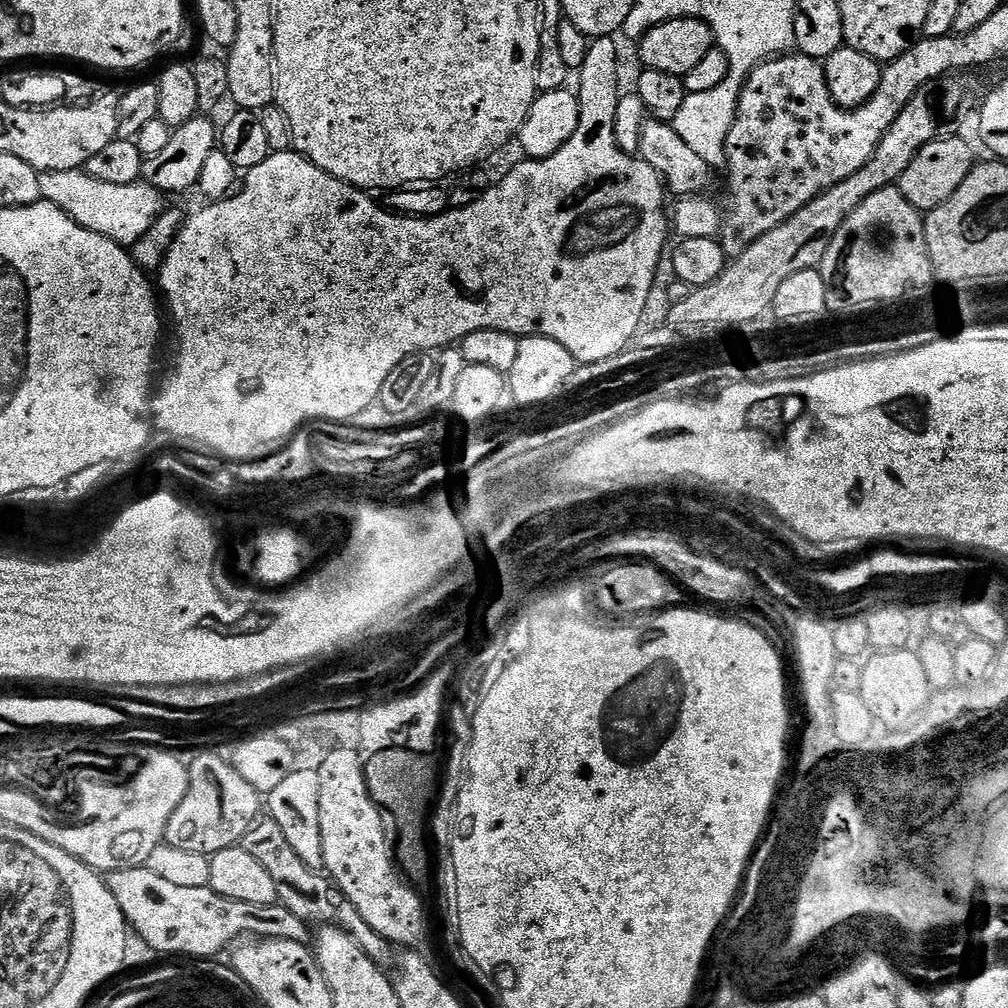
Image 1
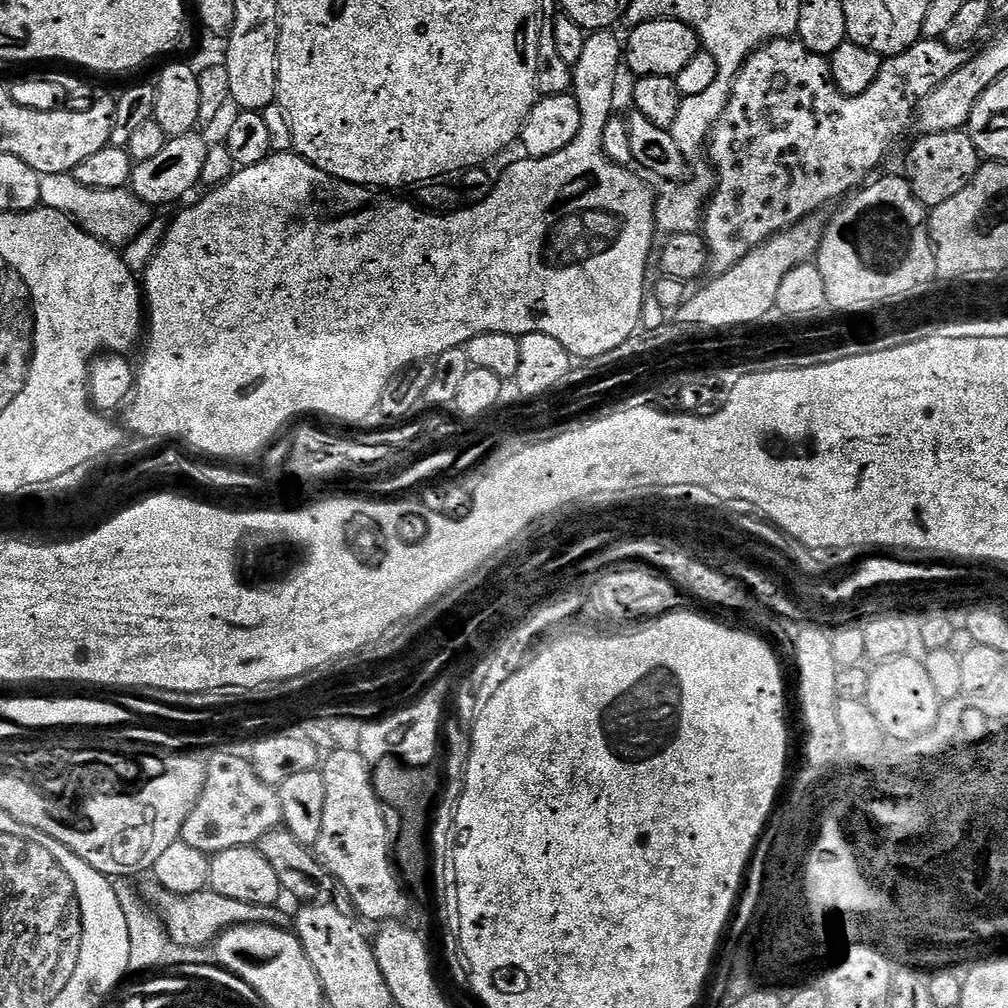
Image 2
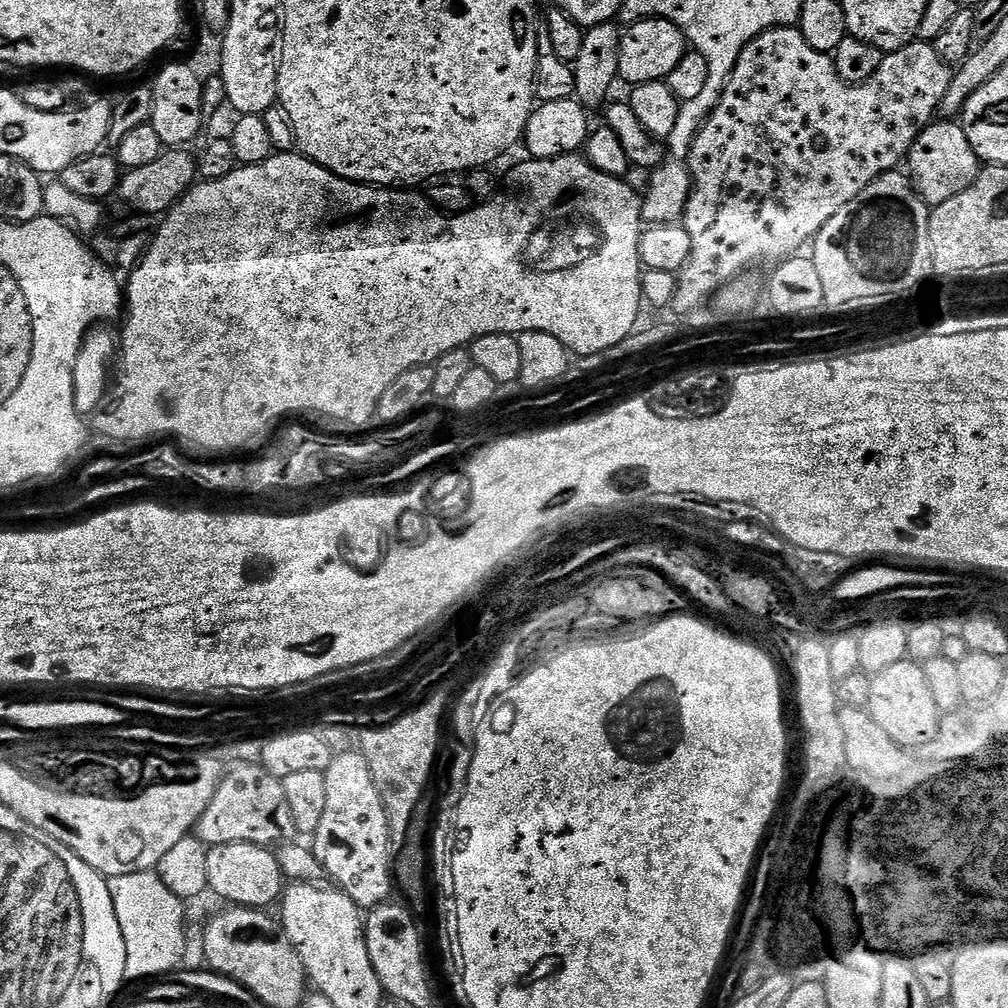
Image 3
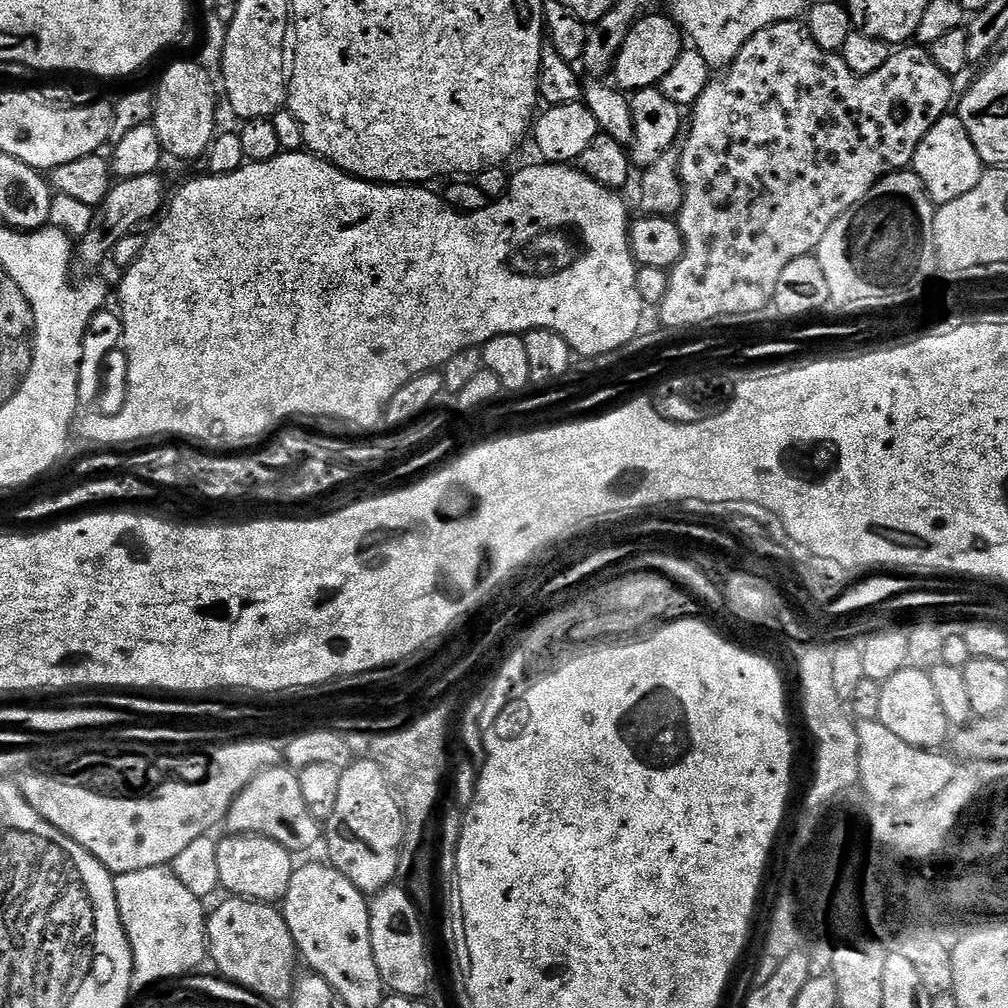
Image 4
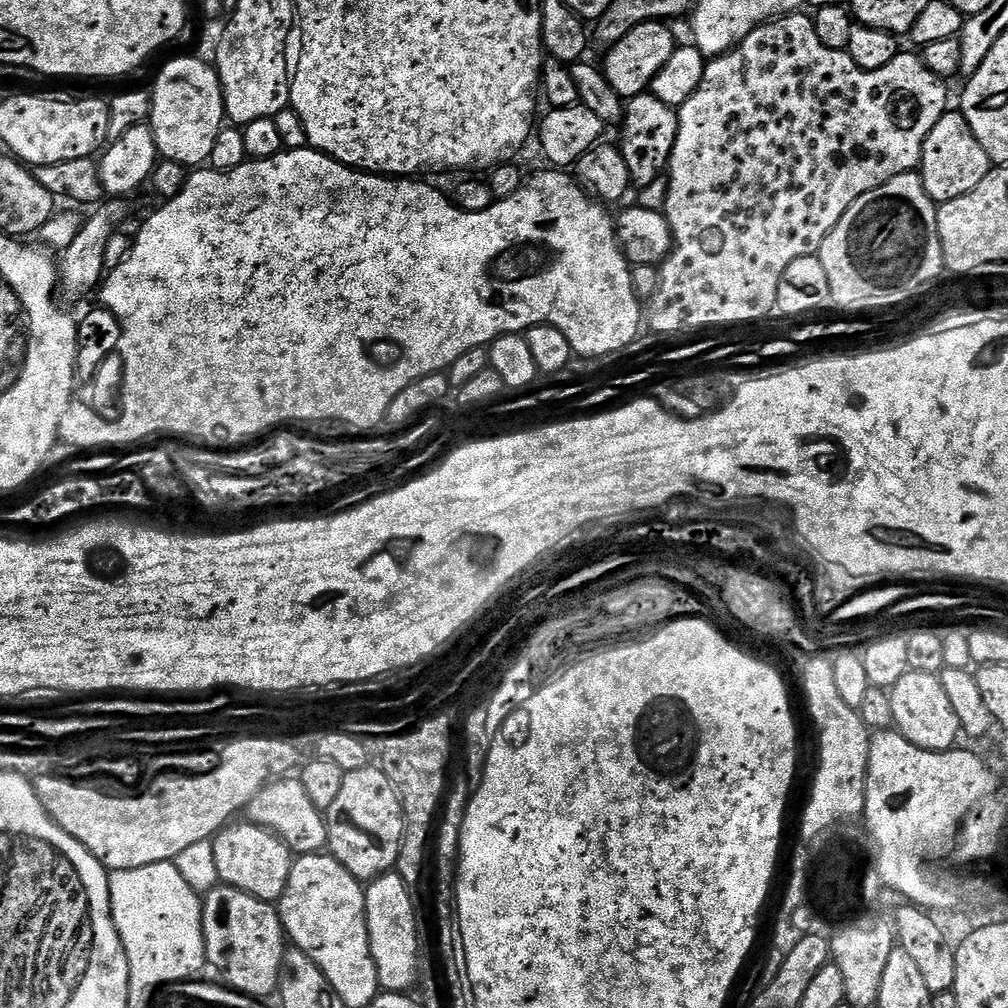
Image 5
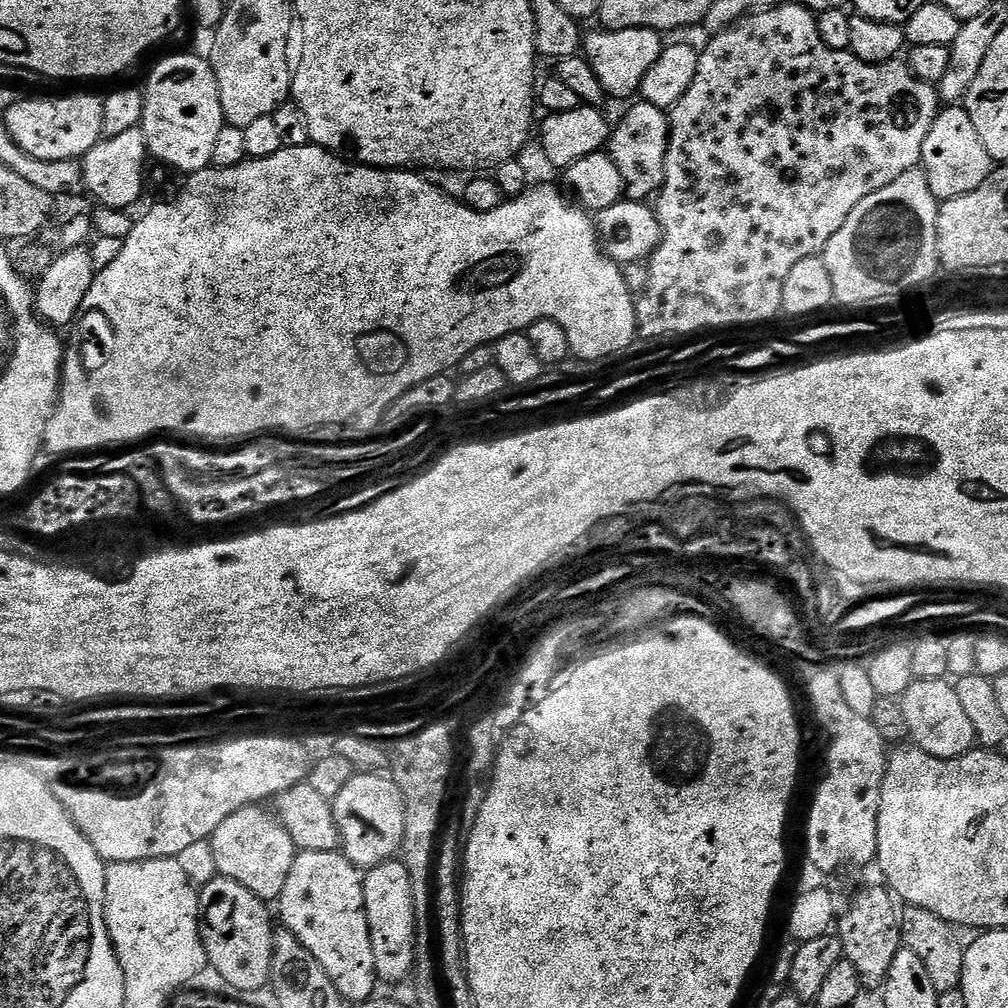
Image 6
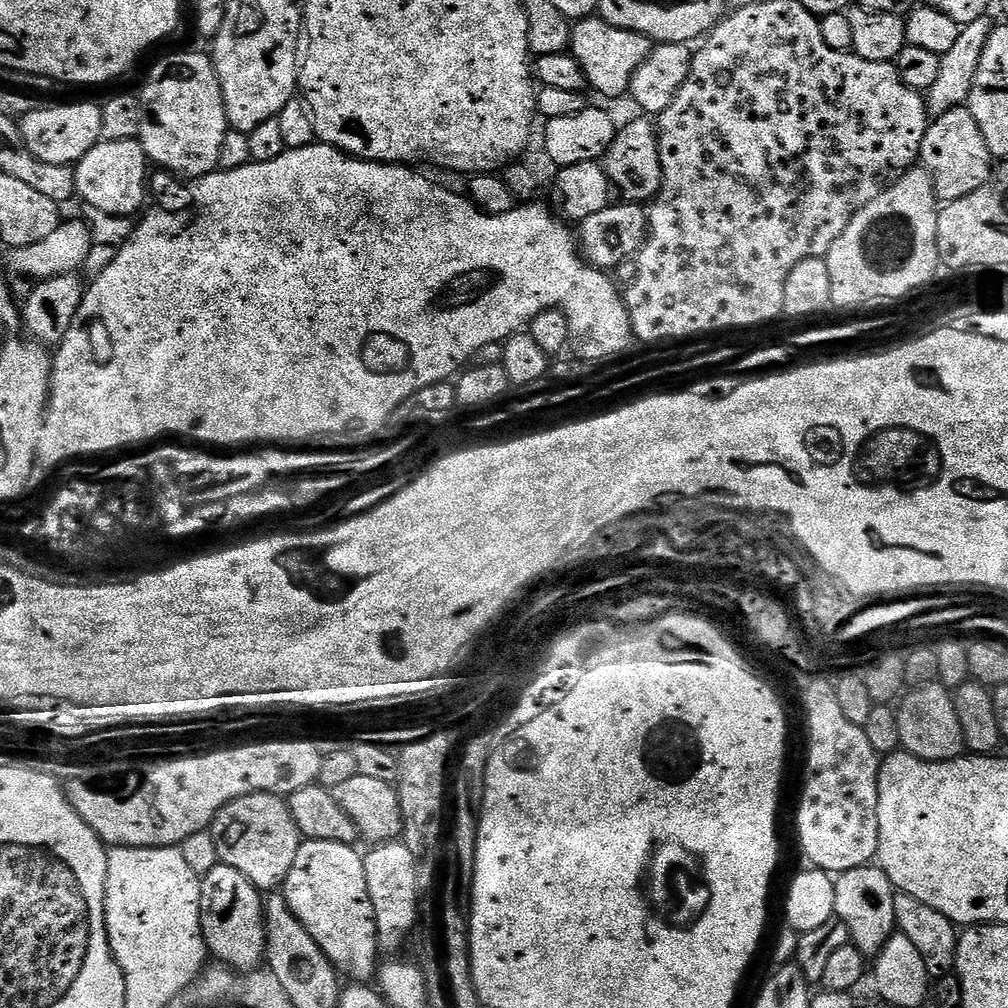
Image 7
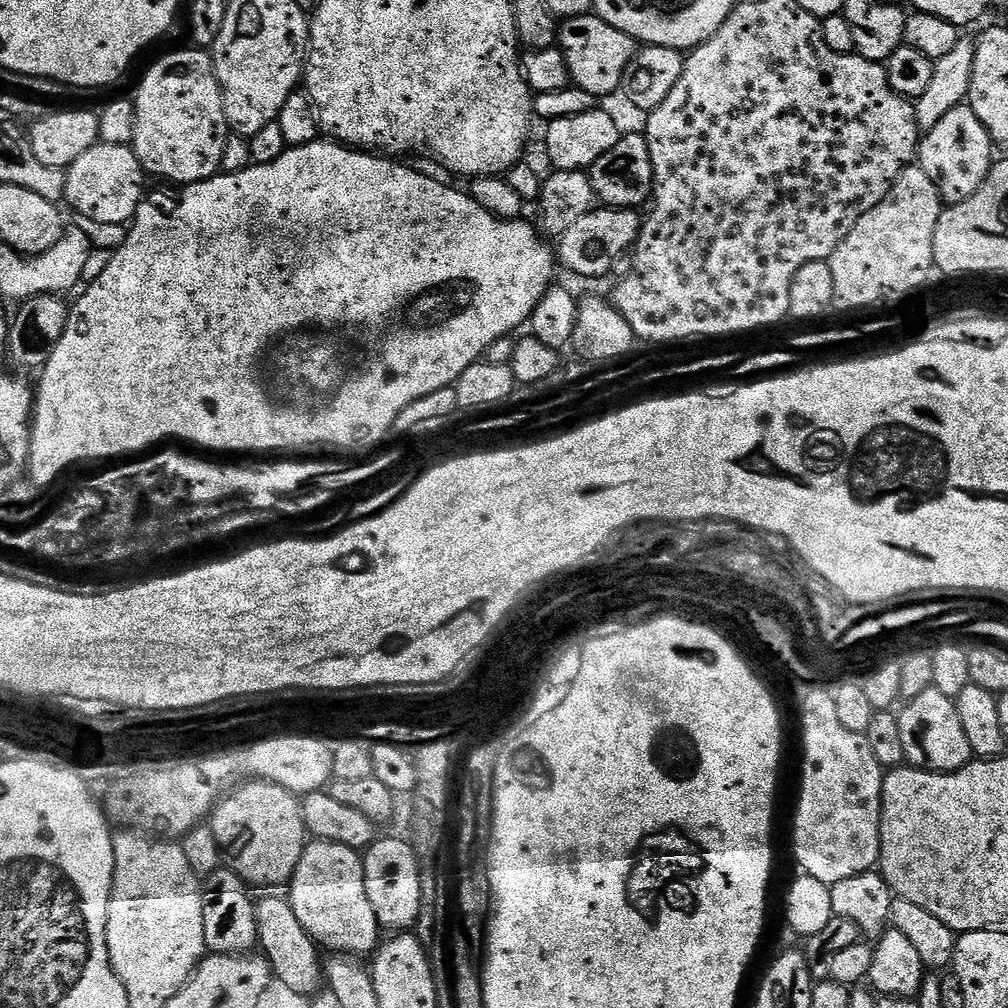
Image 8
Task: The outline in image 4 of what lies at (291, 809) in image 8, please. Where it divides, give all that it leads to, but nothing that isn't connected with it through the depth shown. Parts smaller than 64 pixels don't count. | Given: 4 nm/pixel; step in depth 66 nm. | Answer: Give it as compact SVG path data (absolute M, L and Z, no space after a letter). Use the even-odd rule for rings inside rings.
M235 834L225 835L225 840L221 839L218 843L218 878L220 879L220 888L223 889L229 897L242 900L259 900L262 904L275 905L283 901L286 890L290 890L290 878L294 871L293 853L286 851L278 842L270 838L261 836L238 836Z

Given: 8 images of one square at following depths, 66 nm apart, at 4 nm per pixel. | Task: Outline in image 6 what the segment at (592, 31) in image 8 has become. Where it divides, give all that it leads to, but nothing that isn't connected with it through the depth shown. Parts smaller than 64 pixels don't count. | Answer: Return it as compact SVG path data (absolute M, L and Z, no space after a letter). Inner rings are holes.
M654 28L599 31L592 32L589 36L587 33L583 37L582 55L598 78L598 82L602 82L605 93L609 97L617 96L618 99L627 101L639 93L642 78L664 52L665 37Z

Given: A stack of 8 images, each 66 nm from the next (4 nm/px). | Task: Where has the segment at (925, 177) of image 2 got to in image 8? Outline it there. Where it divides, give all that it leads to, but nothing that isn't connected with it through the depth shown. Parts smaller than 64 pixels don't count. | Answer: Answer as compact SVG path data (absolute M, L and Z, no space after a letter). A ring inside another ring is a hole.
M961 106L950 110L950 114L946 114L938 126L923 133L918 149L918 164L926 170L926 174L930 174L940 192L941 201L954 205L970 198L980 189L994 163L992 148L993 138L986 126L982 126L978 114L974 114L971 106Z

